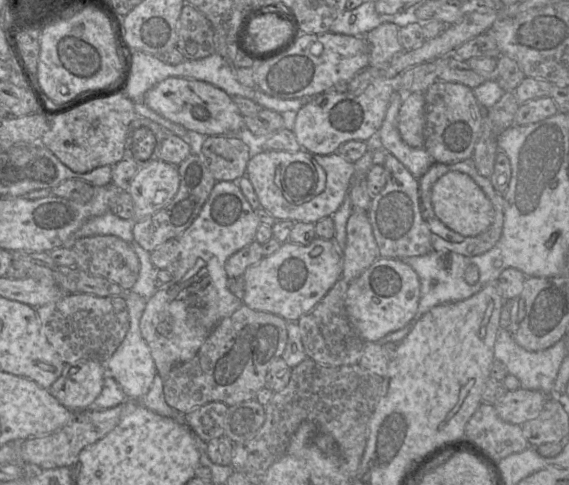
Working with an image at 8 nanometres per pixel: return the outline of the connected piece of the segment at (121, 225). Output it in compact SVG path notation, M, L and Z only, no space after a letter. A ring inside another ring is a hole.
M108 211L103 215L87 220L72 235L71 241L95 235L117 236L131 245L134 241L133 221L122 219Z

